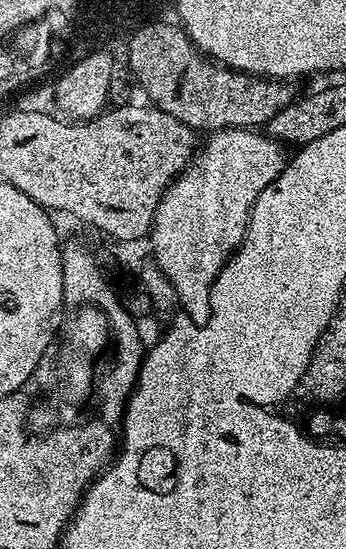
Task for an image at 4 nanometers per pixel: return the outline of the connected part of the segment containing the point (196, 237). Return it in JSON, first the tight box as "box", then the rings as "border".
{"box":[149,128,289,324],"border":[[[222,128],[219,132],[212,132],[206,137],[207,140],[202,141],[201,147],[191,158],[191,163],[184,168],[183,173],[179,175],[165,190],[165,194],[161,198],[161,202],[155,211],[155,221],[151,224],[149,233],[149,241],[151,240],[151,252],[153,255],[153,263],[160,268],[165,274],[165,278],[169,278],[169,282],[173,286],[173,290],[179,299],[178,307],[183,308],[182,315],[188,320],[192,320],[195,324],[203,324],[211,316],[211,287],[217,278],[217,274],[224,268],[227,261],[239,249],[239,243],[243,240],[243,235],[247,233],[247,223],[251,217],[253,206],[257,202],[257,198],[261,194],[261,190],[265,190],[265,186],[269,186],[269,182],[273,182],[280,174],[281,170],[287,164],[289,156],[285,151],[284,145],[280,141],[272,138],[270,135],[264,134],[262,131],[252,130],[249,128]]]}

